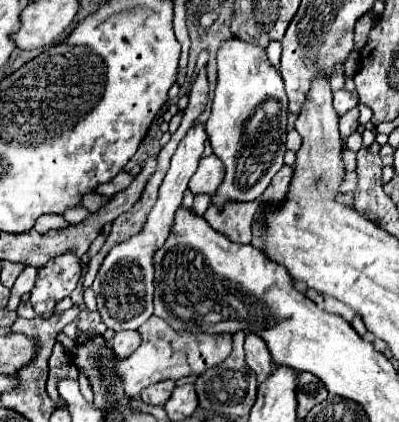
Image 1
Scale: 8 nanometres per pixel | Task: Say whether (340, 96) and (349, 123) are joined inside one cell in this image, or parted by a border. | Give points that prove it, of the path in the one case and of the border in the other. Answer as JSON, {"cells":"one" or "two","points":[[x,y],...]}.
{"cells":"two","points":[[339,116],[344,116],[350,109],[353,109],[354,107],[358,106]]}

